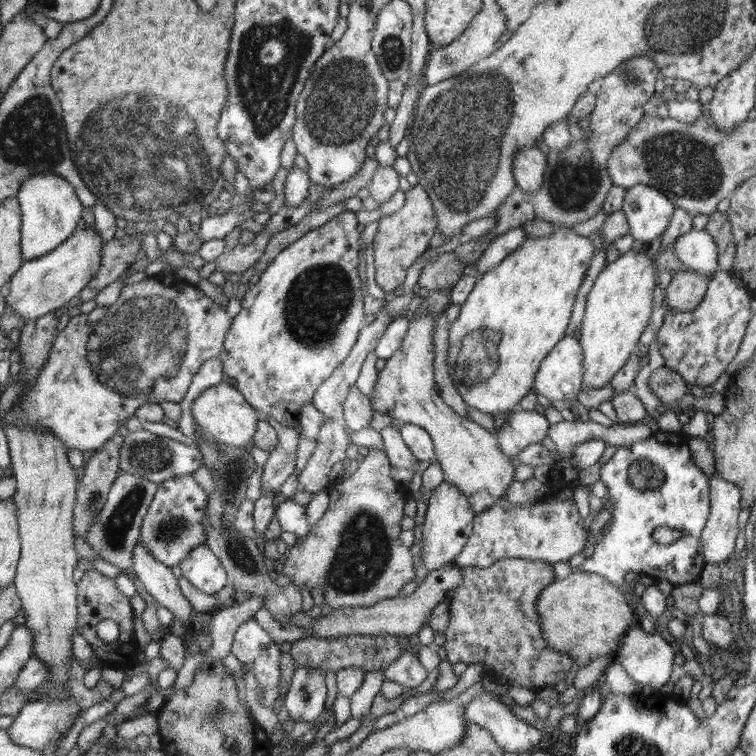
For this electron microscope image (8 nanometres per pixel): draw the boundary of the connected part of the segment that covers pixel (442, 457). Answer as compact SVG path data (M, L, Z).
M422 313L409 322L402 346L380 370L370 402L380 414L422 427L432 438L435 458L443 470L445 481L458 487L475 513L484 512L505 498L514 480L516 465L498 448L495 434L468 417L455 413L434 390L434 324L440 314Z

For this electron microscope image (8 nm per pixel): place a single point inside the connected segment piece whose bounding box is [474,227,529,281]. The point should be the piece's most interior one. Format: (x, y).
(501, 245)

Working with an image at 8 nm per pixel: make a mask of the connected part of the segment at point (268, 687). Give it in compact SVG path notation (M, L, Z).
M254 618L243 622L235 632L231 654L256 674L263 690L262 707L273 708L279 696L280 654L282 651L270 634Z

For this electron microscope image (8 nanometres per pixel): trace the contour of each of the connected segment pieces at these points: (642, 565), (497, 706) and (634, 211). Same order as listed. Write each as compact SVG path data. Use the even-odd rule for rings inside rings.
M660 430L646 440L634 441L630 446L620 446L614 456L601 465L601 480L608 492L605 497L612 502L612 519L608 522L610 527L604 530L605 533L598 533L594 553L579 565L578 570L599 574L618 588L624 583L629 570L645 574L655 582L667 580L674 587L698 582L707 563L703 555L701 532L710 514L709 476L696 466L687 437ZM659 526L679 531L678 540L670 544L660 544L653 540L653 530Z
M490 694L474 695L464 710L465 720L489 730L504 752L519 755L531 748L535 749L545 734L519 720L507 705Z
M637 184L626 191L621 210L626 215L629 233L648 246L650 241L666 230L675 207L655 188Z

